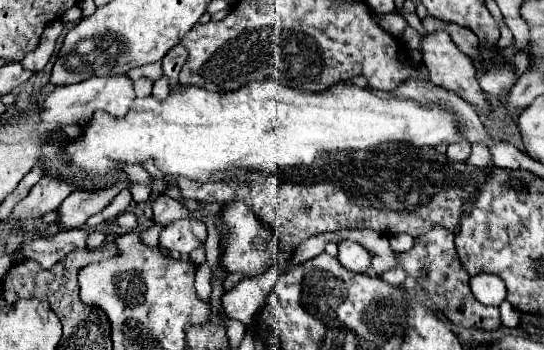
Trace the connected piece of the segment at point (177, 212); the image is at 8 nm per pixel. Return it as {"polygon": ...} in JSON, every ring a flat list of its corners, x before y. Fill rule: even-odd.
{"polygon":[[162,194,154,206,154,224,170,224,174,220,180,220,180,218,188,218,188,210,174,198]]}

